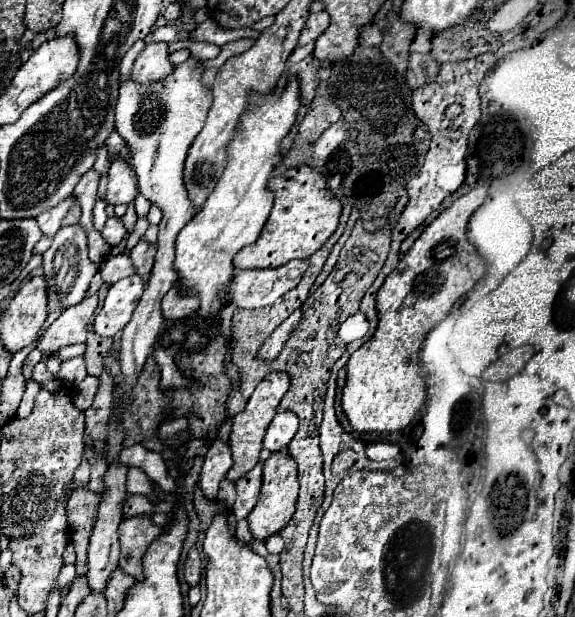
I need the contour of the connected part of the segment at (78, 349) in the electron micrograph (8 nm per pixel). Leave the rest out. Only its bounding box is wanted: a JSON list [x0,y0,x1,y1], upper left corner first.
[56,343,86,360]

